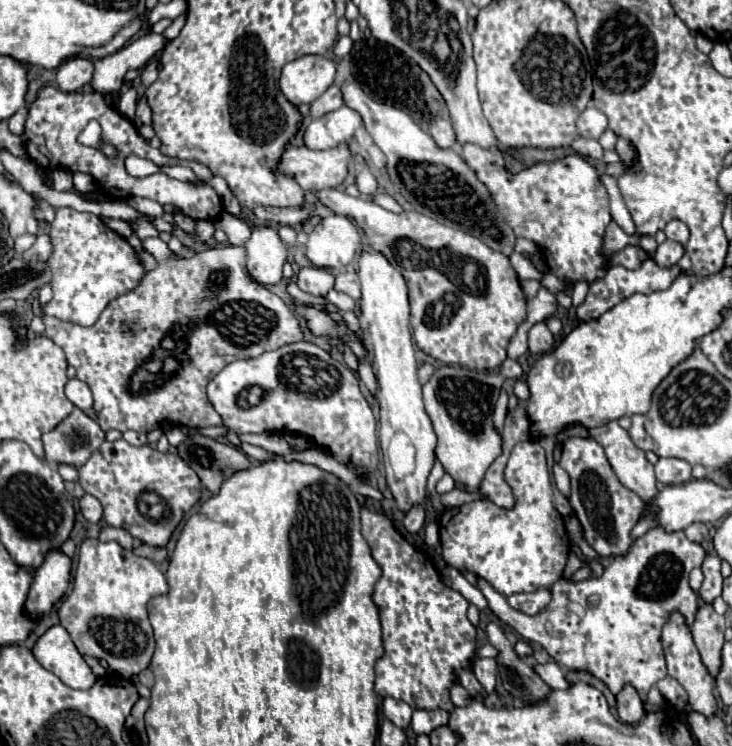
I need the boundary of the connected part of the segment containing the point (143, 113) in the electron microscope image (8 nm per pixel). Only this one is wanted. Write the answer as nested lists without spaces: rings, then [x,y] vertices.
[[[144,96],[138,100],[136,116],[142,120],[142,124],[146,124],[146,126],[152,126],[152,110],[150,110],[150,106],[148,106],[148,102],[146,102],[146,98],[144,98]]]

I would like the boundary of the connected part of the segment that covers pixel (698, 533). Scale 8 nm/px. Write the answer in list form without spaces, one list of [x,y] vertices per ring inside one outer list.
[[[694,522],[694,524],[690,524],[690,526],[688,526],[684,532],[686,532],[688,540],[698,542],[698,544],[702,544],[704,540],[708,540],[708,536],[710,536],[708,526],[706,526],[706,524],[702,524],[702,522]]]

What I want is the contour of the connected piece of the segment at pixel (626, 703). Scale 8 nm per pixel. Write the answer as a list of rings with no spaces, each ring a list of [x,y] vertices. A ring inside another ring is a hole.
[[[626,684],[622,688],[622,692],[616,696],[616,702],[618,702],[618,706],[616,706],[618,718],[626,724],[636,724],[646,716],[644,702],[640,700],[638,692],[630,684]]]

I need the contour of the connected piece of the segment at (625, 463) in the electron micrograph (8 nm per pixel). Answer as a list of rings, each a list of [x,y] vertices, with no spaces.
[[[608,422],[608,424],[604,424],[604,426],[590,428],[590,436],[592,436],[594,440],[598,440],[598,442],[604,446],[606,456],[608,456],[608,460],[610,460],[610,464],[612,464],[616,476],[620,478],[620,482],[622,482],[626,488],[630,488],[634,494],[638,494],[638,496],[644,500],[644,504],[648,504],[648,508],[650,508],[650,514],[642,516],[642,518],[638,520],[638,524],[634,526],[634,530],[632,530],[632,536],[634,536],[634,538],[640,538],[642,534],[646,534],[650,528],[654,528],[654,526],[658,524],[658,506],[654,504],[654,500],[656,500],[656,496],[658,496],[654,466],[646,460],[644,452],[634,446],[634,442],[630,440],[628,432],[626,432],[624,428],[620,428],[618,422]]]

